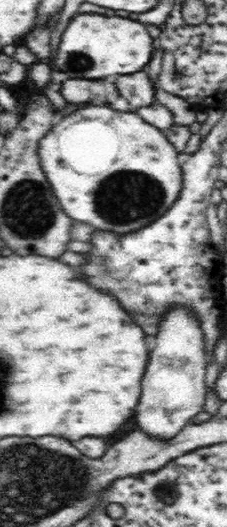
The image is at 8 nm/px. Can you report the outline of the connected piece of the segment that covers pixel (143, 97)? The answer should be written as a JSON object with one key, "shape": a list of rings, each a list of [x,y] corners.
{"shape":[[[134,72],[116,78],[116,86],[120,94],[130,102],[132,110],[150,106],[154,102],[154,86],[146,72]]]}

